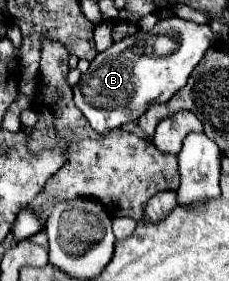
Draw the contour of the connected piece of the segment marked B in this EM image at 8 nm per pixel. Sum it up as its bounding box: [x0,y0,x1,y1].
[73,17,213,135]

